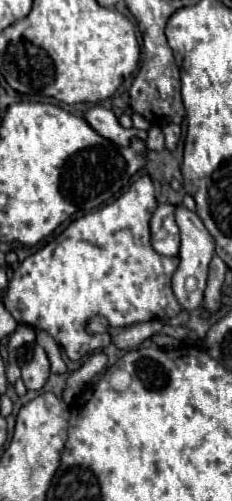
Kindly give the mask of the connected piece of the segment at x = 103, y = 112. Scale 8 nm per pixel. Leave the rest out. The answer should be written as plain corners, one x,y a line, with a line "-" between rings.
103,106
89,108
89,110
83,114
83,118
85,118
99,134
103,134
105,138
109,138
111,142
115,142
115,144
119,144
119,146
129,146
129,140
133,140
133,138
143,138
143,136
145,136
143,130
137,130
137,128
127,130
127,128
123,128
123,126
117,122
115,114
113,114
111,110
103,108

